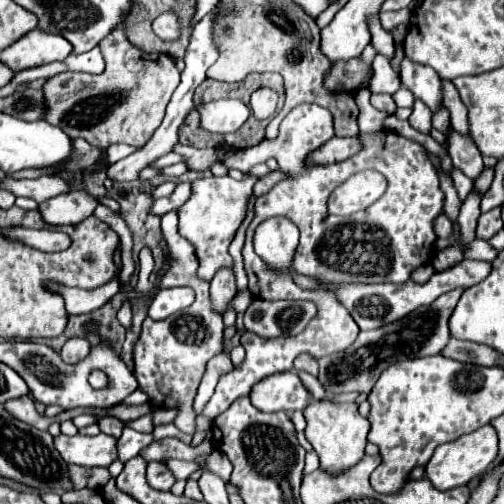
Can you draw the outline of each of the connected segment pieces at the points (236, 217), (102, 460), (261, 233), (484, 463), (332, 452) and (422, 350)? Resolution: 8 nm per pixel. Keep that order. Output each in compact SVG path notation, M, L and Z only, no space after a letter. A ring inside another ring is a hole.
M210 176L194 182L192 196L180 208L180 234L196 244L196 254L200 260L198 276L204 280L212 280L214 274L222 268L232 268L234 260L228 254L228 246L246 214L248 194L252 194L252 186L256 184L254 176L244 176L242 180L232 180L230 176ZM208 228L210 228L210 250L208 250Z
M98 434L98 436L58 436L54 438L56 450L68 464L78 464L78 466L104 466L108 468L116 458L116 438L108 434Z
M268 218L254 234L256 254L276 270L288 270L298 246L298 228L288 218Z
M486 424L472 434L466 434L454 442L438 446L434 456L426 464L426 478L438 490L450 490L456 486L466 486L470 480L478 478L496 460L496 456L498 456L498 436L496 436L496 430L490 424Z
M328 398L320 402L310 402L310 406L304 410L304 418L306 418L304 434L320 458L320 470L324 470L326 474L342 474L364 458L366 434L370 430L370 424L366 418L358 414L358 406L354 402L334 404Z
M452 290L450 294L442 294L440 298L436 298L430 306L422 306L414 310L414 314L408 314L404 320L392 322L390 326L380 326L378 330L360 332L356 342L348 350L318 360L320 384L330 394L342 394L342 392L368 394L376 384L378 376L382 374L382 370L386 370L390 364L402 358L422 358L422 356L438 354L450 338L448 320L456 308L460 294L462 290Z

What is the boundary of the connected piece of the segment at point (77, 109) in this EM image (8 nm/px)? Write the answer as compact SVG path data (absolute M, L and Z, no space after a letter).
M121 27L112 30L98 46L106 58L106 70L102 74L94 76L94 74L84 72L63 72L48 78L48 82L44 84L44 96L46 96L44 120L60 126L72 140L84 138L90 144L100 146L102 150L106 150L110 144L116 144L116 142L124 142L124 144L140 148L152 138L154 130L162 124L170 96L180 83L180 71L168 54L146 53L135 48L127 40Z

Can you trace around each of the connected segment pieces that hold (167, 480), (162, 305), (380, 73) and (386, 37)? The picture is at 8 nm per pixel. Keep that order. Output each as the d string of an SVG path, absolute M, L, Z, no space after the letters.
M148 462L146 480L154 490L162 490L162 492L168 492L172 488L172 484L176 482L172 472L168 470L168 466L162 462Z
M192 288L158 290L152 304L148 306L148 316L154 320L162 320L162 318L168 318L174 312L190 306L192 302L194 302L194 290Z
M376 54L374 62L374 78L370 82L370 92L384 92L384 94L390 94L390 92L396 92L400 88L400 78L398 74L392 70L390 62L386 62L386 58L382 58L380 54Z
M372 18L370 20L370 32L372 32L372 44L376 46L376 50L388 58L394 56L394 40L388 32L382 30L378 18Z

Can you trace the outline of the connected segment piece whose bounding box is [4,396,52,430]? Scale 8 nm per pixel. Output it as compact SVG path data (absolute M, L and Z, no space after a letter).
M28 396L8 400L8 402L4 404L4 408L6 408L14 418L24 420L24 422L28 422L28 424L32 424L32 426L36 426L36 428L42 428L42 430L48 430L50 422L52 422L50 418L46 418L46 416L42 416L42 414L38 414L38 412L36 412L34 402L32 402Z

